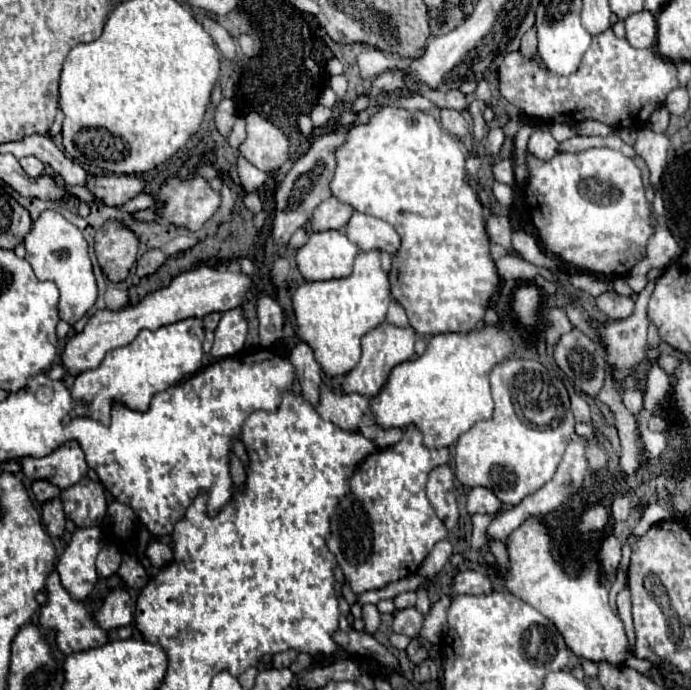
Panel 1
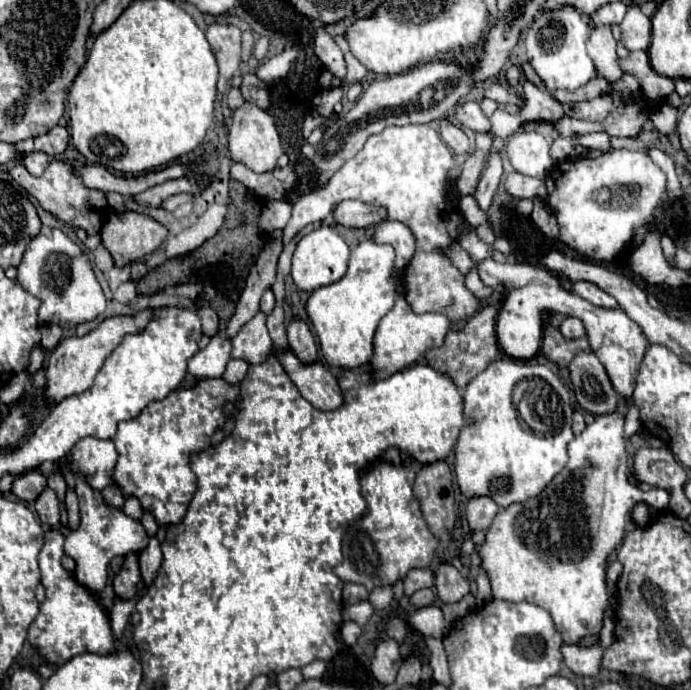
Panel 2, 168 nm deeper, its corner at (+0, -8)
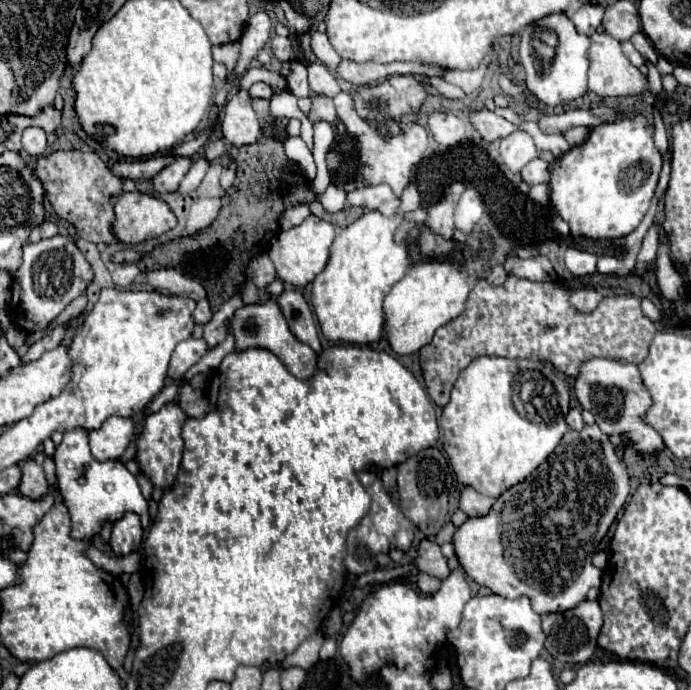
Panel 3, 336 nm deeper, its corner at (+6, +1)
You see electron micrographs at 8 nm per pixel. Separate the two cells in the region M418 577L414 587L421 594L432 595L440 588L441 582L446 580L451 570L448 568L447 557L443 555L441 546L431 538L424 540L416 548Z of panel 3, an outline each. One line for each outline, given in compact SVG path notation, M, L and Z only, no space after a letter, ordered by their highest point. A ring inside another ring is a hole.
M424 538L415 549L417 558L414 564L420 572L428 573L440 582L447 579L451 570L448 568L447 557L443 555L441 546L437 542L431 538Z
M419 572L414 587L416 587L421 594L432 595L432 593L434 594L438 591L440 585L441 582L436 579L436 577L432 577L432 575L428 575L428 573Z

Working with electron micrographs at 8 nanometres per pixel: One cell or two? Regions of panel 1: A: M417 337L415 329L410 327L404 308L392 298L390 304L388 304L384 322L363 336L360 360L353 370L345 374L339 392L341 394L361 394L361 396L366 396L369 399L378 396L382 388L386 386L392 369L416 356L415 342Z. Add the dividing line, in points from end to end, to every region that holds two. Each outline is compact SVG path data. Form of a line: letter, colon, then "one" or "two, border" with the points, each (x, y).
A: two, border (384, 322), (387, 321), (399, 327), (409, 327)

